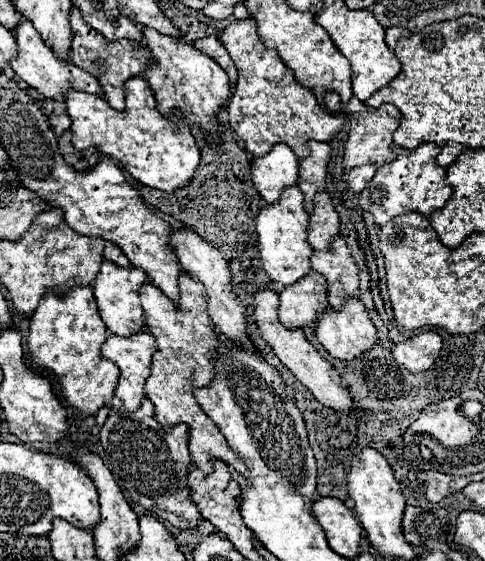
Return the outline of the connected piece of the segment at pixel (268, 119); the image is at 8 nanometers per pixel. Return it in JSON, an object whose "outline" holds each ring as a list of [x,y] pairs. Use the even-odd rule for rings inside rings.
{"outline":[[[252,18],[228,24],[220,34],[220,40],[238,68],[238,82],[226,112],[230,116],[230,128],[244,140],[248,152],[254,156],[266,156],[272,146],[288,144],[298,158],[304,158],[308,156],[308,140],[330,142],[344,128],[346,118],[342,114],[334,116],[324,112],[318,106],[316,96],[300,86],[294,72],[280,62],[276,50],[268,50],[262,44]]]}

